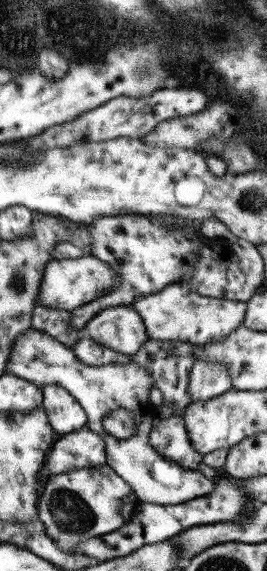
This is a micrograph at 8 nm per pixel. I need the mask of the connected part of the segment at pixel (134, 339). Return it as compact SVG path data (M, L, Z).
M130 306L102 309L86 322L81 334L116 352L135 355L148 340L142 317Z

